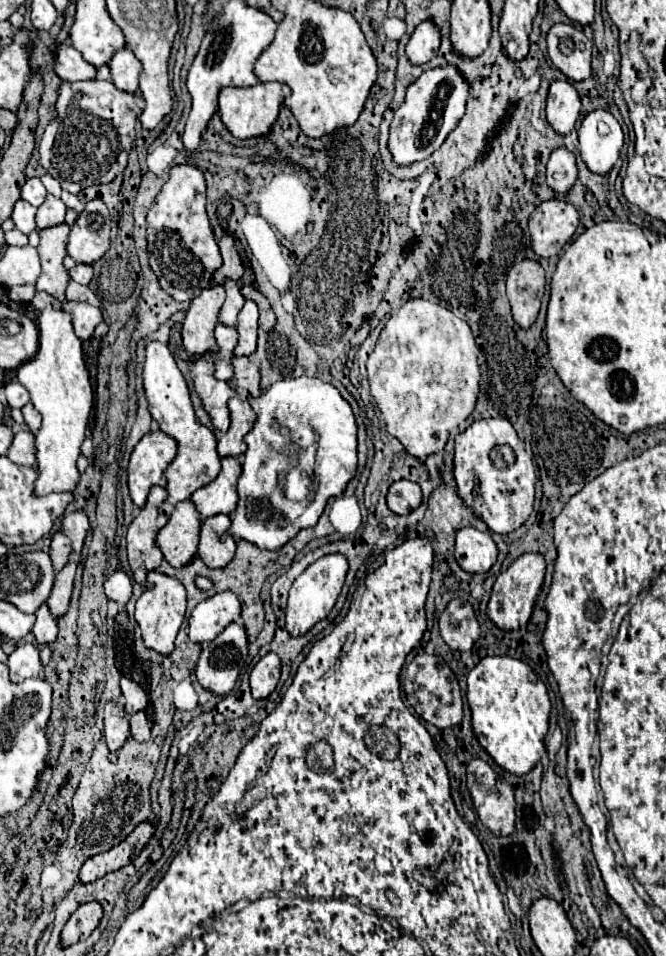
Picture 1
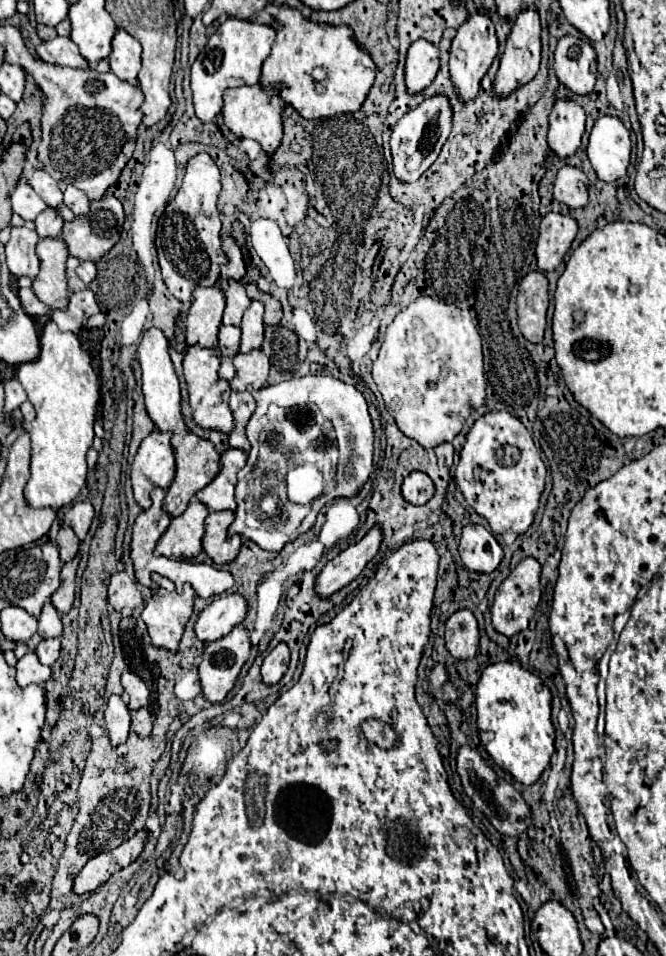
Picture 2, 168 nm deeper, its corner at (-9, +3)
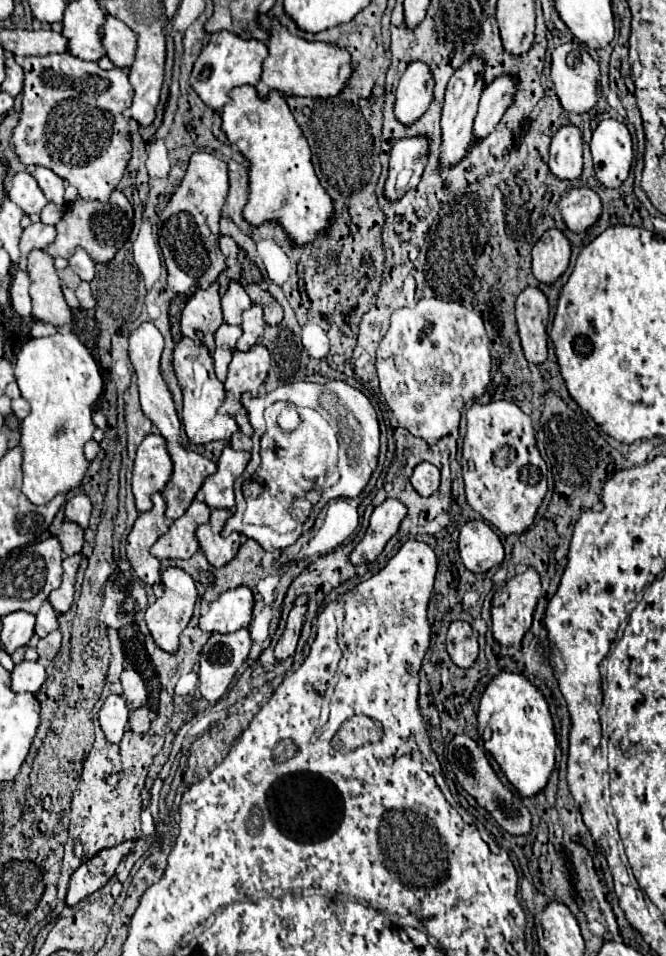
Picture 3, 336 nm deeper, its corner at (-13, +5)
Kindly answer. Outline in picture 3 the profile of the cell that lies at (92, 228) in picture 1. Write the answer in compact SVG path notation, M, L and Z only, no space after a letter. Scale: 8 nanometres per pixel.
M113 190L105 204L99 200L87 202L83 198L77 198L73 204L65 204L65 212L63 212L61 220L55 224L55 228L57 228L57 236L51 242L51 246L47 248L47 252L53 258L55 256L71 258L75 248L83 246L95 262L105 264L105 262L113 260L113 256L123 248L123 244L127 242L127 238L133 230L133 206L125 198L125 194L119 190Z

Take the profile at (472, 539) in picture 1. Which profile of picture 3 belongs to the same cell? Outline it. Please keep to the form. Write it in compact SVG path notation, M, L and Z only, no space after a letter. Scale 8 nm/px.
M471 520L459 532L459 554L471 572L481 574L503 562L503 544L487 522Z

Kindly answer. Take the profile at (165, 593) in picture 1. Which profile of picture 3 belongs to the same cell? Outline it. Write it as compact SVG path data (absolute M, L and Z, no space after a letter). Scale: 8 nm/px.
M167 568L163 574L163 596L157 598L145 612L145 622L149 626L149 632L155 640L155 644L159 648L163 648L165 652L177 652L177 644L179 644L179 634L183 632L183 628L189 624L191 616L193 616L193 608L195 608L195 602L197 602L197 588L195 588L195 582L193 578L181 570L181 568Z

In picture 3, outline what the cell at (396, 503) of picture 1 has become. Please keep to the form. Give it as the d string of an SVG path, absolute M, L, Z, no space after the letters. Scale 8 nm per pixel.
M421 462L413 470L411 484L421 496L431 496L439 488L439 470L429 462Z

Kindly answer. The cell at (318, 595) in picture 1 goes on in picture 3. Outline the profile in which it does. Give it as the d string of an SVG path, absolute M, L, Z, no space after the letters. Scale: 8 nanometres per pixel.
M387 498L385 502L375 506L365 538L355 546L355 550L349 556L351 562L365 564L375 560L383 552L389 538L399 530L399 524L405 518L405 514L407 506L397 498Z

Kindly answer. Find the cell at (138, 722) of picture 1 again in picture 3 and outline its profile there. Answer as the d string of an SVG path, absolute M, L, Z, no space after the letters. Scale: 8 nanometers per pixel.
M141 706L141 708L129 712L129 728L131 728L133 732L143 734L143 732L149 730L149 724L151 724L151 720L149 720L149 710L147 710L147 706Z

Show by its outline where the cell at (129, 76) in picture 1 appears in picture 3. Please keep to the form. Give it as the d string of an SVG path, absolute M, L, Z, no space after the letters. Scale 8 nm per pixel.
M107 14L101 26L101 36L109 60L115 66L123 66L123 68L131 66L135 58L135 46L137 46L135 32L129 26L125 26L121 20Z

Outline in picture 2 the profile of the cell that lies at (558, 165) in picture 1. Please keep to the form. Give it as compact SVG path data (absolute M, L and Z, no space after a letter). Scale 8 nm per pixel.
M561 166L553 188L555 200L567 204L569 208L581 208L587 204L587 176L577 166Z

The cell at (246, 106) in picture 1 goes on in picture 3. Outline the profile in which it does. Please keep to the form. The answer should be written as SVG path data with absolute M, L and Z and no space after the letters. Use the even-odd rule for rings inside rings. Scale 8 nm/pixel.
M255 86L233 88L221 120L225 136L231 144L237 144L249 162L249 202L243 208L243 220L253 228L265 222L277 222L297 248L327 234L333 222L335 206L315 174L309 142L295 122L283 94L273 90L267 100L261 100ZM247 112L257 114L257 124L247 120Z

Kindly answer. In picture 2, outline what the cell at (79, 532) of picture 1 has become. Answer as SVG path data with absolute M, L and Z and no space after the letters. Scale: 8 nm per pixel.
M75 502L63 516L65 524L71 526L75 530L75 534L79 536L79 540L85 540L87 532L89 532L89 526L93 522L93 516L95 516L95 510L91 506L91 502Z

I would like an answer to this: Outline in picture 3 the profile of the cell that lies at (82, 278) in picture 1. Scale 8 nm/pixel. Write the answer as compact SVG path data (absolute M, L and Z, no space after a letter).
M77 248L75 254L69 258L69 268L73 268L79 274L79 278L87 282L91 282L95 276L95 262L83 248Z

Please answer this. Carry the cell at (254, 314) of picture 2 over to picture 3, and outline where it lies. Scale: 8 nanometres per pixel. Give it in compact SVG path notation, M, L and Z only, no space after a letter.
M253 306L247 312L243 312L243 336L237 340L237 350L249 350L255 344L263 342L263 328L265 328L265 320L263 320L263 308L261 306Z

